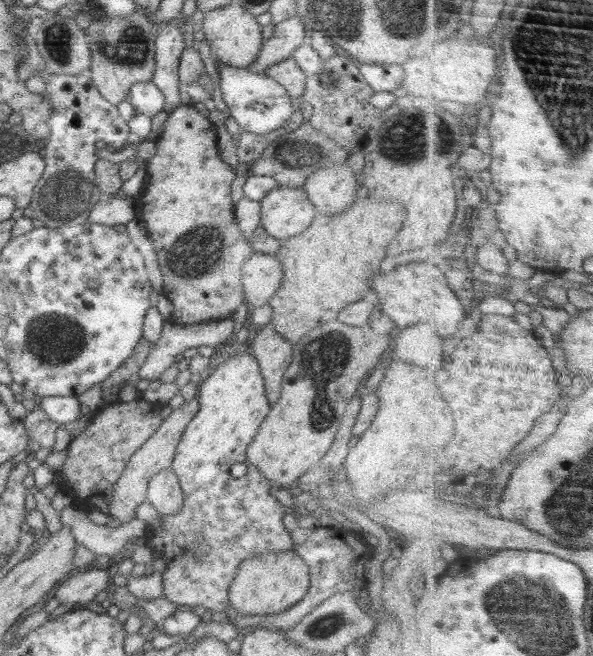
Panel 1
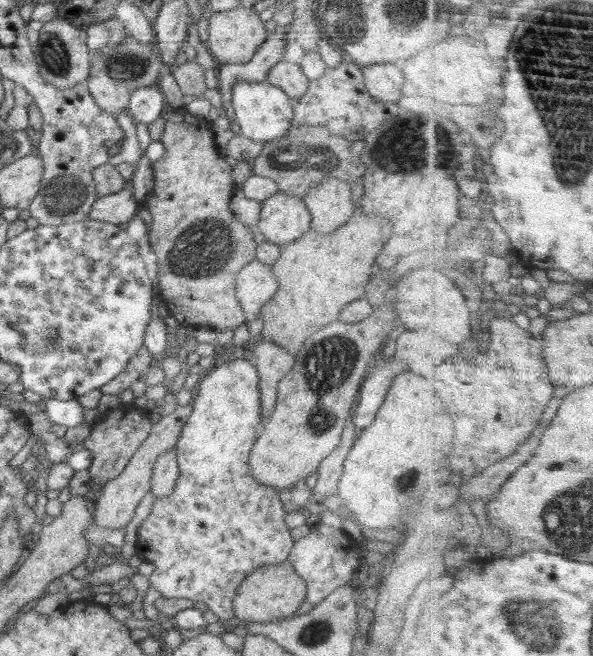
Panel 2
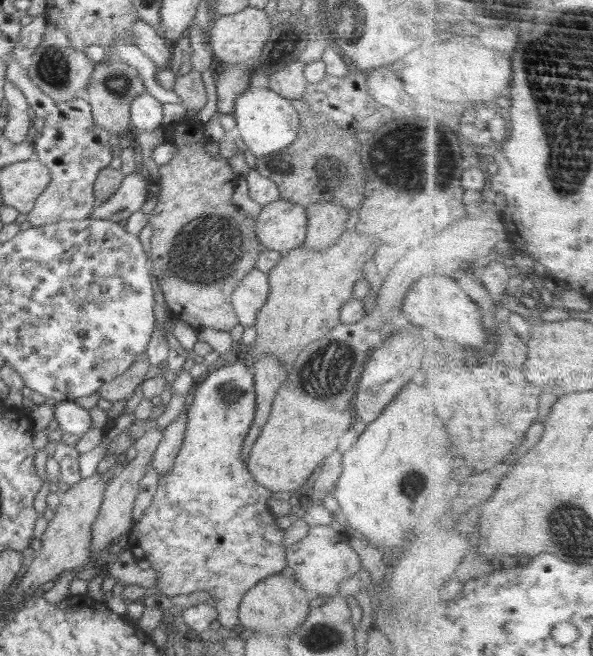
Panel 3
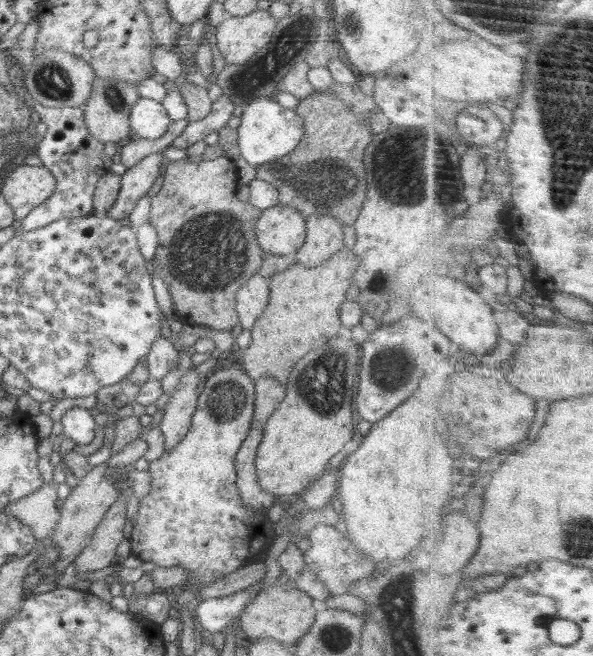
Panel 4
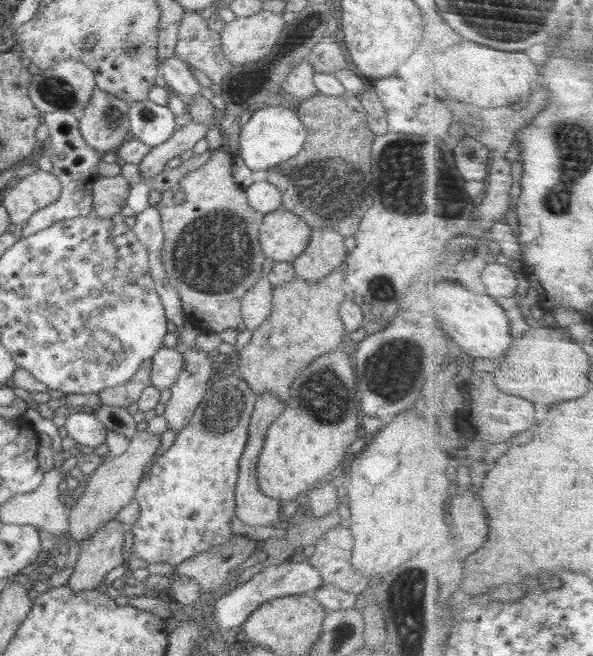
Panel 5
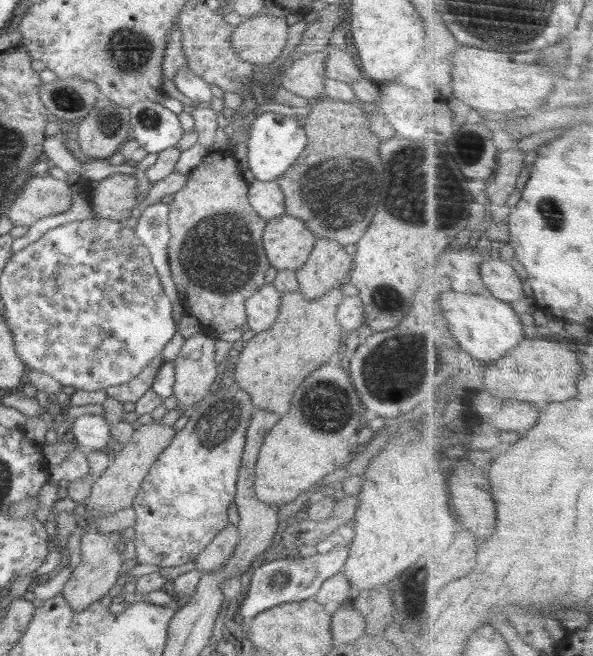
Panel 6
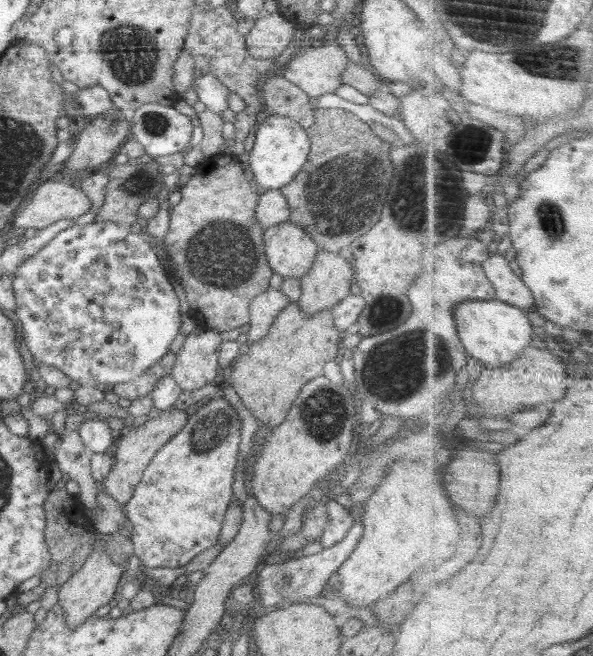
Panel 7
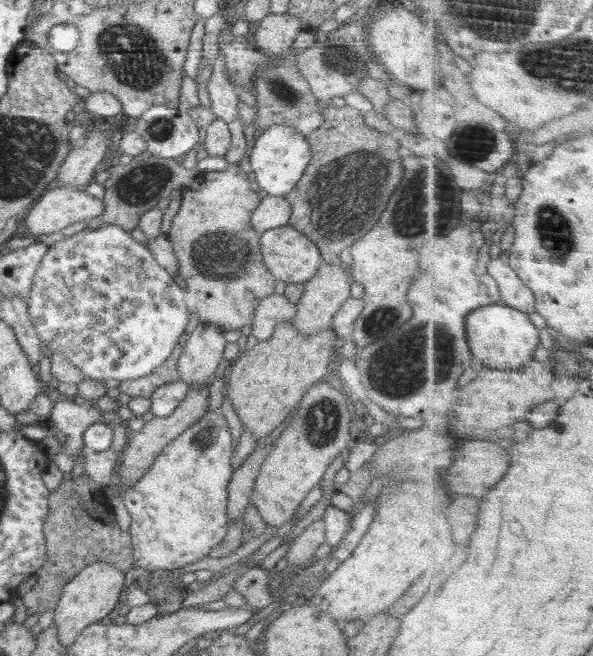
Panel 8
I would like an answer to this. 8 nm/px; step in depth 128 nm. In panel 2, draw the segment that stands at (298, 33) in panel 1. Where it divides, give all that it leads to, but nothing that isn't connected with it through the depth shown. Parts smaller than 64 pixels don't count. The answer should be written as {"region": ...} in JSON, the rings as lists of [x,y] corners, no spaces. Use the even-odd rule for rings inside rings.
{"region":[[[278,25],[271,39],[266,39],[254,53],[254,57],[245,64],[221,64],[217,67],[221,100],[226,114],[232,118],[232,85],[234,81],[259,82],[267,80],[269,70],[281,62],[286,52],[286,44],[292,38],[288,36],[288,26]]]}

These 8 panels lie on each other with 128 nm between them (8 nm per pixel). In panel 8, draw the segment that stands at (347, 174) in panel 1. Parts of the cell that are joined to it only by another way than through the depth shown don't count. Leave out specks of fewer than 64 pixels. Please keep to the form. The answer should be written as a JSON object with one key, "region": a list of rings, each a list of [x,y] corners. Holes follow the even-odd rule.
{"region":[[[324,264],[319,267],[316,276],[305,284],[305,292],[297,302],[297,314],[292,320],[292,324],[297,331],[304,336],[319,333],[324,329],[330,329],[333,326],[334,316],[338,308],[343,305],[342,302],[351,296],[350,294],[350,274],[343,265],[332,266]]]}

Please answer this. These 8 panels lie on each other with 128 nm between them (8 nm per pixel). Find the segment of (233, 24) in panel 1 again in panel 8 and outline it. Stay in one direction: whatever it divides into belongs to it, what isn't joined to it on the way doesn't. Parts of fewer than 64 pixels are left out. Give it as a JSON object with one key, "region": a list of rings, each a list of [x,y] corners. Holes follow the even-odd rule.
{"region":[[[268,13],[250,38],[258,50],[267,55],[285,56],[302,30],[300,19],[287,13]]]}

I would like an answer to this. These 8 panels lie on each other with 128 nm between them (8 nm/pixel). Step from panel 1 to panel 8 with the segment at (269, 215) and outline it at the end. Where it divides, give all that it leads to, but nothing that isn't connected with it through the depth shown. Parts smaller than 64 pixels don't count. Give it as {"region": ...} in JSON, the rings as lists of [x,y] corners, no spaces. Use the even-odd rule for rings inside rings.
{"region":[[[290,224],[264,231],[260,237],[260,248],[268,272],[286,284],[306,284],[316,276],[319,267],[324,264],[316,244]]]}

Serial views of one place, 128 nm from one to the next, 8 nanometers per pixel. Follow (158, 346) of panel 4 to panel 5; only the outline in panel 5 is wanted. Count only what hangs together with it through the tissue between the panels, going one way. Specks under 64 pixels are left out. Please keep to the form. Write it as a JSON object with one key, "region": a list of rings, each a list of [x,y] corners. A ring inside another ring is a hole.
{"region":[[[162,345],[156,354],[152,355],[150,380],[151,386],[158,391],[170,389],[179,377],[183,356],[176,348]]]}

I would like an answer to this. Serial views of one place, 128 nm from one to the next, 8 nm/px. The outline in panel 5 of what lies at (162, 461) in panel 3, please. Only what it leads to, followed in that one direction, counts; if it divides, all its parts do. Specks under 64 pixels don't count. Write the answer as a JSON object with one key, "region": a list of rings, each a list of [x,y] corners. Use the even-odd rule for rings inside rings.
{"region":[[[190,348],[184,353],[179,377],[170,388],[172,397],[163,413],[170,430],[179,433],[190,422],[194,411],[204,399],[212,380],[213,355],[202,349]]]}

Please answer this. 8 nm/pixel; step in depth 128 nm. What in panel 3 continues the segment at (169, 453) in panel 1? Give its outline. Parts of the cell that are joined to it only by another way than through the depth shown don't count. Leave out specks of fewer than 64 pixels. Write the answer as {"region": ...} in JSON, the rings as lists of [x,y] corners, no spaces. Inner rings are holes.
{"region":[[[151,424],[146,432],[134,441],[136,457],[130,463],[120,464],[120,466],[106,478],[105,492],[98,514],[91,526],[91,550],[102,552],[104,548],[109,548],[114,539],[119,539],[123,535],[128,535],[129,530],[134,525],[132,518],[132,508],[134,500],[138,494],[138,483],[147,472],[147,466],[153,459],[153,454],[163,437],[163,430]]]}

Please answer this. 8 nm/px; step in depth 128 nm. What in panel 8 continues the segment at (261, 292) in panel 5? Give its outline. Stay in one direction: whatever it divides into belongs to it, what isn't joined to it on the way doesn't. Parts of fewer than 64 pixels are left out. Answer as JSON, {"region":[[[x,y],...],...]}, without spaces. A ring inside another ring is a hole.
{"region":[[[272,294],[261,298],[255,306],[251,334],[257,341],[265,341],[272,336],[278,324],[286,324],[297,314],[297,305],[284,295]]]}

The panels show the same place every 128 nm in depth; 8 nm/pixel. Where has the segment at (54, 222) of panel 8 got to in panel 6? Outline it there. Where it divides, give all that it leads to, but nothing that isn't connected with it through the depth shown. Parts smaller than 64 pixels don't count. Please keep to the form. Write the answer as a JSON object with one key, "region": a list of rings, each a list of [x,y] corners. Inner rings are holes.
{"region":[[[35,174],[23,186],[17,199],[8,208],[8,218],[14,226],[32,226],[45,216],[71,209],[72,189],[66,181],[51,174]]]}

